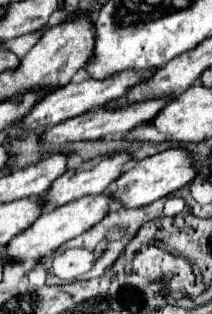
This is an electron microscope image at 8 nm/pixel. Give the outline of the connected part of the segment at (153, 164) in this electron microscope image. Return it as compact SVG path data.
M167 149L163 153L157 153L153 157L147 157L139 163L135 163L135 167L127 173L123 173L115 183L113 183L113 191L111 191L111 199L121 203L125 209L137 209L137 207L145 207L151 205L153 201L167 197L169 193L175 193L177 189L181 189L185 183L189 183L195 177L195 169L191 167L191 159L185 151L181 149Z

